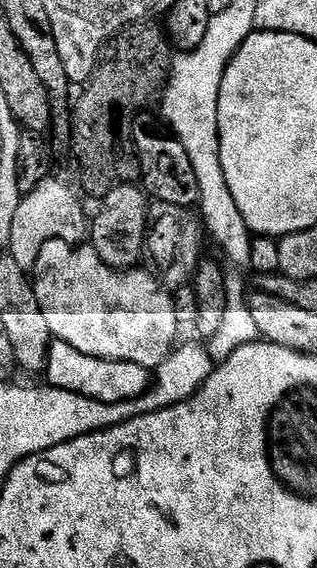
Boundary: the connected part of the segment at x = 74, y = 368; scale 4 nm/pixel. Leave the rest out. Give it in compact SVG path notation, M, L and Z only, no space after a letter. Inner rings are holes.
M54 341L49 345L49 355L45 365L44 381L55 390L75 392L79 396L87 396L91 400L99 400L103 404L119 404L130 402L133 398L143 396L151 385L150 367L140 366L134 362L123 360L107 360L87 356L66 342Z

